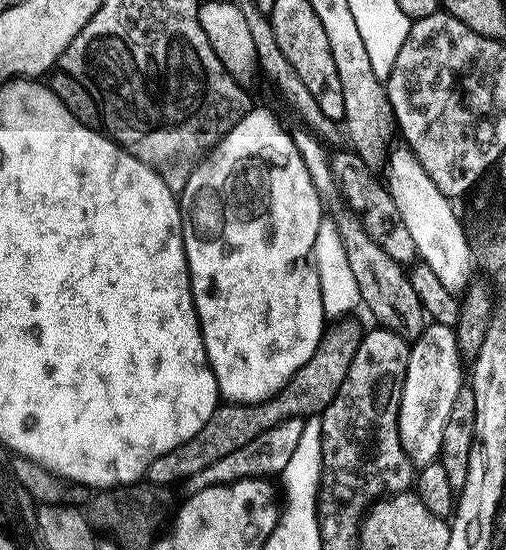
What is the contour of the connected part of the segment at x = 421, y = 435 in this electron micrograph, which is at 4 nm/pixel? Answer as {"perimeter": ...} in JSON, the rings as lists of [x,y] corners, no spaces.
{"perimeter":[[[427,324],[425,331],[410,346],[398,412],[400,443],[410,457],[411,465],[421,467],[435,464],[439,460],[444,423],[452,412],[456,395],[463,388],[464,360],[458,353],[455,330],[449,325]]]}

